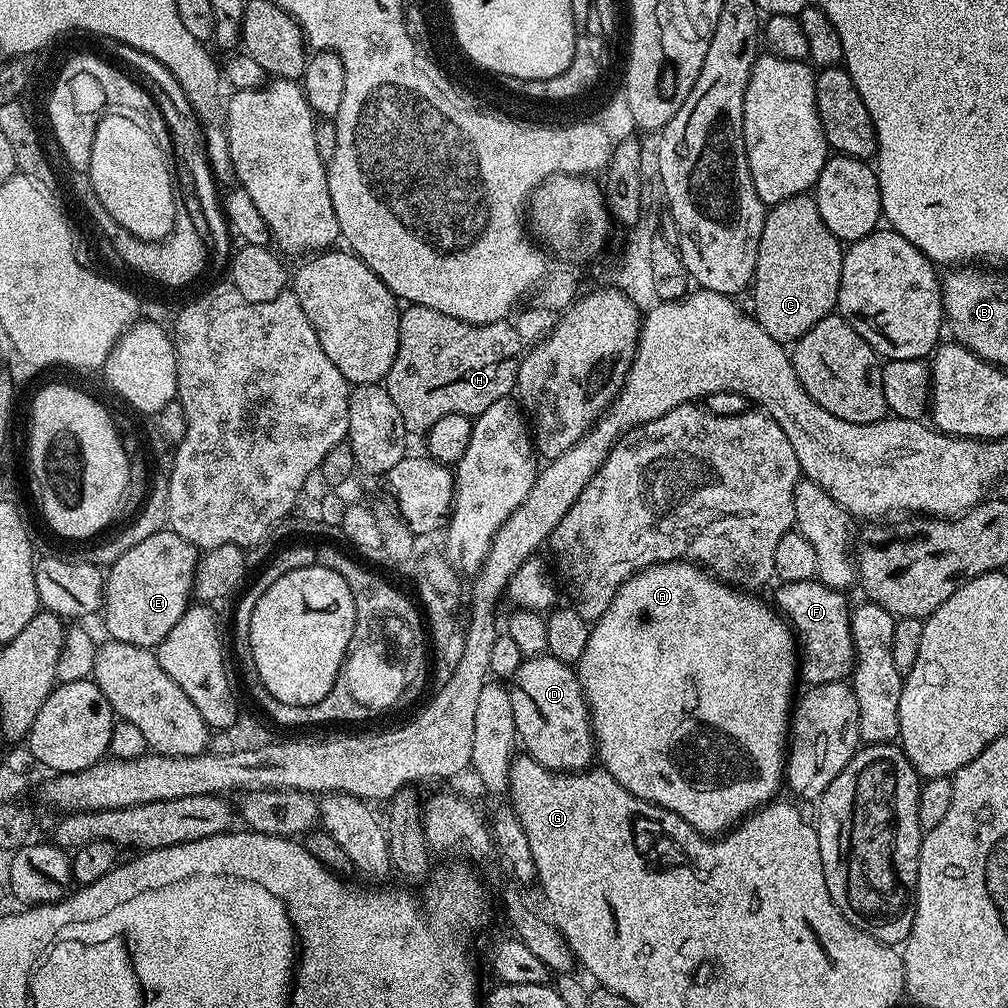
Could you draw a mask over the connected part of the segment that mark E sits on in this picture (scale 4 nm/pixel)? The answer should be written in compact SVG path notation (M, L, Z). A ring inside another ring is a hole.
M171 530L150 534L138 546L130 546L106 572L102 617L107 635L143 648L159 646L190 606L197 561L194 545Z

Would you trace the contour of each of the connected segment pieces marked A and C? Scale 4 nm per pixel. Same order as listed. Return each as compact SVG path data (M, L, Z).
M687 560L655 564L635 572L616 590L606 614L602 614L602 618L591 625L589 642L574 668L588 703L599 763L631 796L637 796L678 814L678 818L682 818L690 826L694 826L694 830L709 838L719 837L735 828L745 816L752 815L757 808L773 803L777 799L776 791L782 788L786 780L786 745L790 739L790 713L794 708L792 687L795 686L796 680L798 684L798 640L791 624L779 611L769 601L768 605L756 596L759 595L725 584L707 568Z
M811 195L786 198L765 211L762 238L758 242L758 262L752 276L750 293L752 292L751 311L762 330L770 334L770 338L781 342L795 342L818 322L822 322L822 318L837 311L836 299L842 278L844 253L842 241L830 234L830 226L822 222L822 214L818 214L818 206Z

